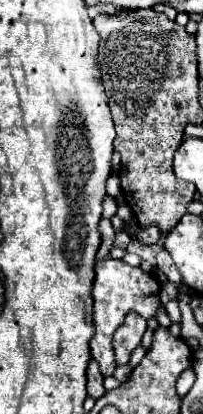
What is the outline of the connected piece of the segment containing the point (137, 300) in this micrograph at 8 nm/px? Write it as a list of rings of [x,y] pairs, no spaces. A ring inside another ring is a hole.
[[[104,259],[96,263],[96,279],[94,279],[94,327],[96,335],[90,341],[92,359],[100,365],[104,377],[114,373],[114,353],[112,353],[112,335],[122,325],[124,317],[130,311],[136,311],[144,319],[156,317],[160,309],[160,281],[152,273],[146,273],[138,267],[130,267],[120,259]]]

